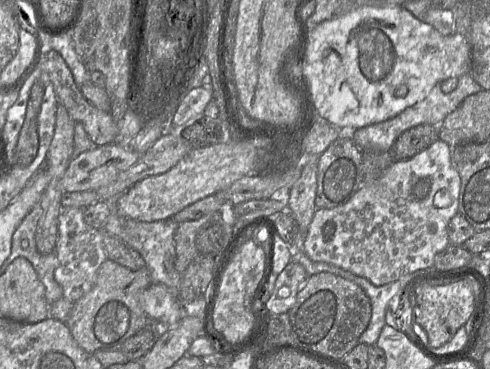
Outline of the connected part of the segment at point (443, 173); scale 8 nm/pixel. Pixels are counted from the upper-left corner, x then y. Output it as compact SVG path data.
M438 139L427 149L408 160L393 161L381 176L373 182L365 182L346 203L332 209L317 208L303 243L303 251L313 261L326 262L340 267L357 276L366 278L375 286L394 282L400 277L416 271L421 272L433 268L435 255L450 245L447 224L458 213L460 185L459 173L451 162L451 148L447 143Z

